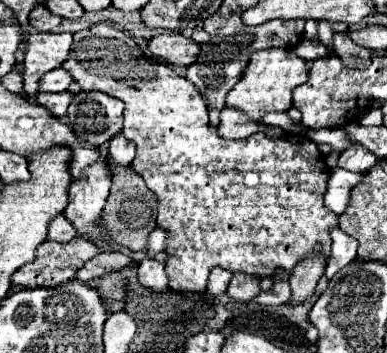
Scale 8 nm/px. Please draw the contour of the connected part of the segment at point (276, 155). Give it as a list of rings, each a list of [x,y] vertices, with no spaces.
[[[76,32],[74,34],[74,44],[72,44],[72,50],[70,50],[70,58],[66,60],[66,64],[62,68],[72,72],[74,80],[80,84],[82,90],[100,90],[100,92],[104,92],[108,96],[114,96],[114,98],[122,100],[125,104],[122,134],[128,140],[132,140],[136,144],[136,150],[138,150],[136,158],[132,162],[132,168],[144,178],[146,186],[156,194],[156,198],[158,198],[158,228],[168,232],[168,240],[166,240],[164,252],[168,254],[166,272],[170,276],[170,288],[172,290],[204,292],[208,274],[216,266],[220,266],[224,270],[230,270],[230,272],[244,272],[244,274],[250,274],[250,276],[256,276],[256,278],[270,278],[270,276],[274,276],[274,272],[278,268],[292,270],[296,264],[300,264],[302,260],[306,260],[308,256],[312,256],[316,252],[322,254],[326,260],[330,258],[330,244],[332,244],[330,228],[338,226],[338,216],[332,214],[332,210],[328,210],[326,204],[324,204],[324,192],[326,192],[326,186],[328,186],[330,172],[328,172],[328,168],[324,164],[322,152],[318,150],[318,146],[312,140],[308,140],[308,136],[304,136],[304,134],[286,134],[286,136],[278,136],[278,138],[268,138],[264,132],[256,132],[256,134],[252,134],[246,140],[226,140],[226,138],[220,138],[218,130],[214,126],[210,126],[208,106],[206,106],[204,98],[200,96],[200,92],[196,90],[196,86],[192,82],[188,82],[184,76],[176,74],[166,64],[158,64],[158,70],[156,70],[156,64],[152,60],[148,60],[140,52],[140,48],[132,48],[132,46],[126,48],[124,46],[124,50],[122,50],[118,44],[108,42],[102,48],[100,46],[96,46],[96,48],[92,46],[92,50],[88,50],[88,48],[84,50],[84,32]]]

